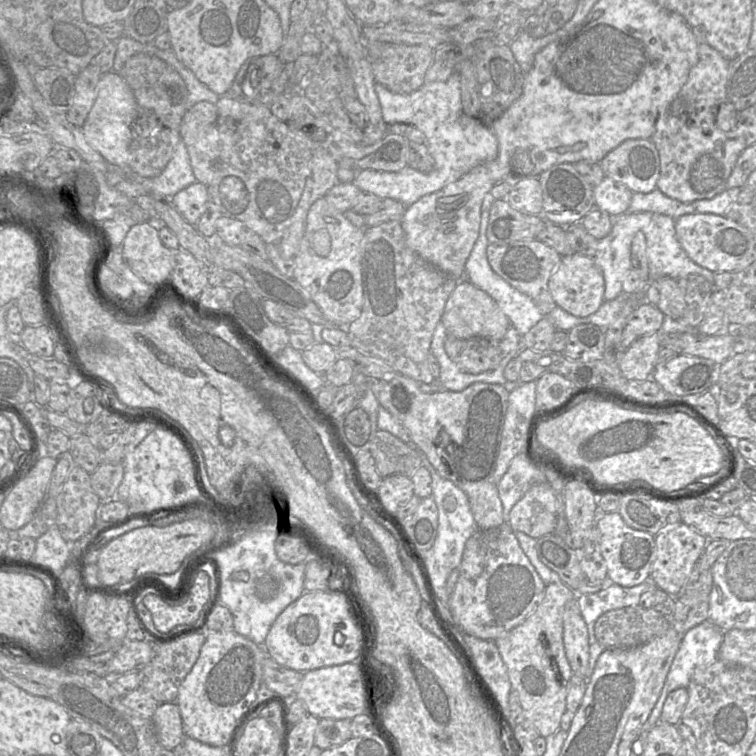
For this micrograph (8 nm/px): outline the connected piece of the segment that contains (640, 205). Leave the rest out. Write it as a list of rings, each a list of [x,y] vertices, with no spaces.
[[[657,188],[648,193],[633,192],[629,212],[652,212],[667,215],[673,219],[696,212],[692,203],[681,202],[663,194]]]

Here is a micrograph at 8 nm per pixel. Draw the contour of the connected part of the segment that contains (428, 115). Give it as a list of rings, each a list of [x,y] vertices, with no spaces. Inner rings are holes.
[[[457,72],[447,81],[425,83],[410,94],[394,93],[380,83],[376,83],[375,90],[387,125],[404,123],[423,132],[425,145],[434,158],[435,168],[429,173],[421,173],[408,166],[397,172],[360,169],[353,183],[364,193],[374,194],[380,199],[398,200],[407,208],[421,197],[460,179],[475,166],[497,157],[498,142],[489,124],[467,116],[463,111],[460,76]]]

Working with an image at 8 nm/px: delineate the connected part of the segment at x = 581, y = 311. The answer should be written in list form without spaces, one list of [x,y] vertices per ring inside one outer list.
[[[580,253],[562,257],[549,279],[548,286],[557,306],[577,317],[590,316],[605,301],[605,283],[601,269],[594,258]]]

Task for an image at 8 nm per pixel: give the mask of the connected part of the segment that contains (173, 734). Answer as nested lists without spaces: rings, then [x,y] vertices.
[[[176,702],[160,703],[152,722],[159,743],[167,750],[177,749],[185,738],[180,710]]]

